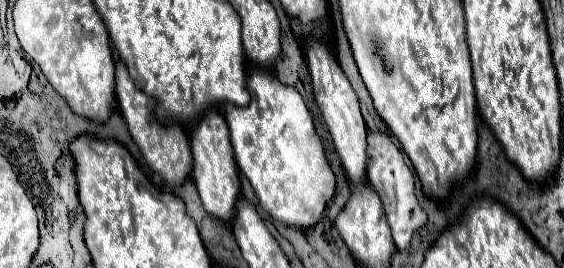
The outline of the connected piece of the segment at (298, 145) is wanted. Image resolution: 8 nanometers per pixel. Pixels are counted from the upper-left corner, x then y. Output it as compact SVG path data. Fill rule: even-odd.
M254 71L246 83L252 97L250 103L246 107L226 107L236 163L248 177L260 207L272 219L288 227L312 229L322 219L326 203L336 191L336 181L310 111L300 93L294 87L282 85L270 71Z

